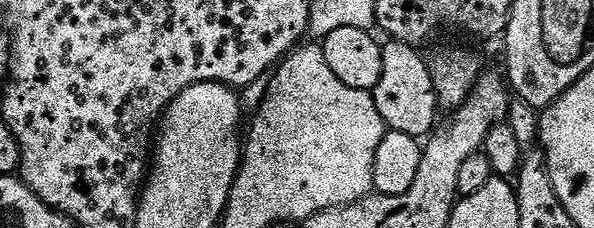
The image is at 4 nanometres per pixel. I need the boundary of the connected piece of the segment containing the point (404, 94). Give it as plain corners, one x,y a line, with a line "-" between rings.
388,40
383,47
382,80
378,80
374,91
378,112
388,130
397,130
417,140
423,139
433,133
438,115
434,80
428,71
428,62
417,47
405,42

